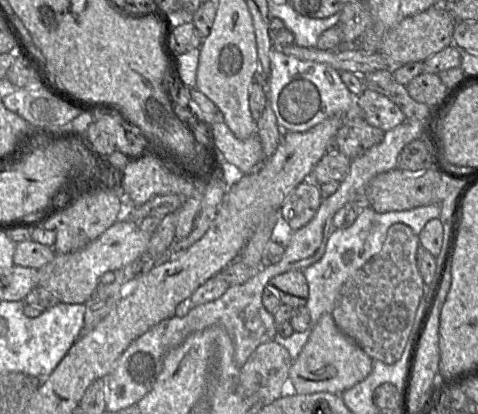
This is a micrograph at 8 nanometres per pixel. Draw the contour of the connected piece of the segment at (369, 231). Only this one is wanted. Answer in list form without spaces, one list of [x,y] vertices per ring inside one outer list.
[[[438,204],[387,213],[378,213],[371,207],[367,207],[359,211],[352,226],[333,230],[328,238],[322,258],[318,262],[302,270],[309,288],[305,306],[310,314],[310,327],[304,332],[294,331],[293,334],[288,337],[277,334],[276,330],[274,340],[285,347],[291,359],[295,360],[306,344],[312,327],[317,323],[321,315],[324,313],[332,313],[335,307],[337,294],[343,283],[381,251],[388,229],[393,224],[404,224],[418,236],[428,221],[439,219],[440,213],[441,210]]]

